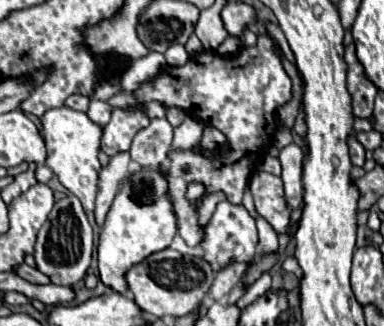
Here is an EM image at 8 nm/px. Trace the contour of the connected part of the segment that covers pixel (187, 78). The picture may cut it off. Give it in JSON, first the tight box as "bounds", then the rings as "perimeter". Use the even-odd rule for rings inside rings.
{"bounds":[135,36,293,246],"perimeter":[[[259,36],[259,42],[257,42],[255,48],[241,48],[241,52],[235,58],[225,58],[225,56],[219,56],[217,52],[193,54],[185,66],[177,66],[177,68],[167,66],[157,78],[143,84],[135,92],[137,98],[139,98],[139,104],[143,104],[147,100],[157,100],[157,102],[161,102],[165,106],[179,106],[187,114],[191,114],[193,118],[201,120],[203,124],[209,124],[209,126],[221,130],[225,134],[225,138],[227,138],[225,148],[219,148],[215,152],[203,152],[201,148],[199,150],[171,152],[169,162],[159,166],[159,172],[165,176],[165,180],[169,184],[169,200],[171,200],[173,212],[177,216],[179,236],[187,242],[187,246],[201,246],[201,236],[205,236],[205,226],[199,224],[199,208],[201,208],[201,202],[203,202],[205,196],[215,194],[215,192],[223,192],[231,204],[241,204],[243,202],[243,194],[245,194],[249,176],[257,170],[261,154],[267,154],[267,150],[271,146],[271,140],[275,138],[277,108],[281,108],[283,104],[287,104],[291,100],[291,96],[293,96],[291,88],[293,88],[291,78],[287,76],[287,72],[281,66],[275,44],[267,36]],[[193,182],[197,182],[197,184],[201,184],[205,188],[203,196],[195,204],[187,198],[187,186],[193,184]]]}

